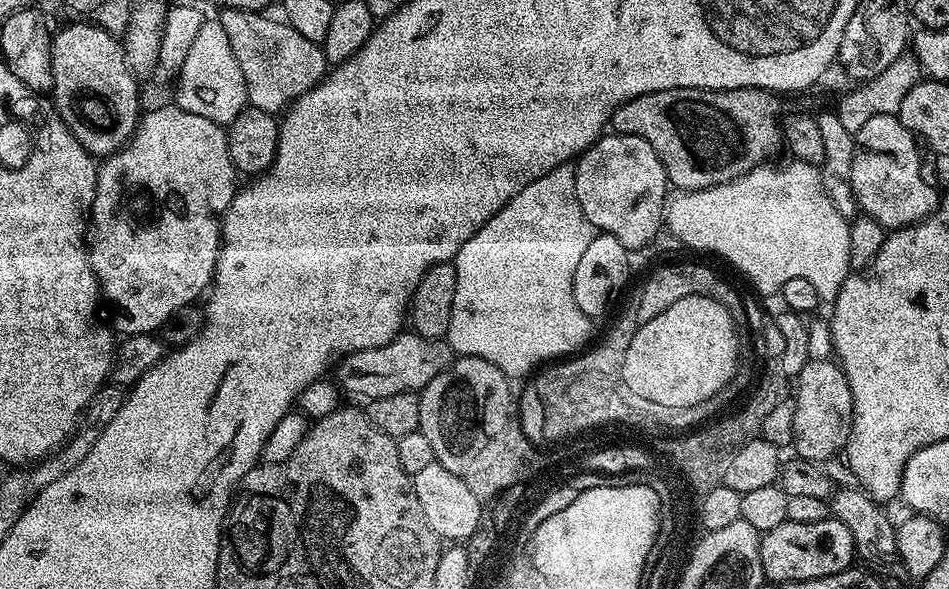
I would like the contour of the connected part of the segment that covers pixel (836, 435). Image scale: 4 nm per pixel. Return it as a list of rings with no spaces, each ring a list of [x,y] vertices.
[[[832,358],[809,360],[794,377],[794,401],[792,439],[795,455],[815,462],[839,457],[845,451],[852,429],[852,395],[844,369]]]

